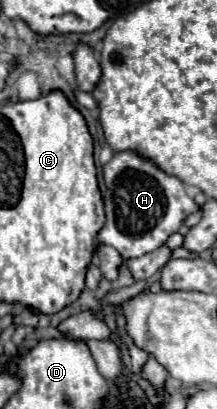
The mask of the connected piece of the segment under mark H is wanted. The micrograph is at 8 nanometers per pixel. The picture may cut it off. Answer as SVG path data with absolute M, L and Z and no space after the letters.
M135 150L115 152L103 168L103 180L107 186L103 194L107 220L97 238L101 244L113 246L125 260L163 246L165 240L179 230L183 218L197 210L195 200L189 198L179 178L165 174L155 162Z

